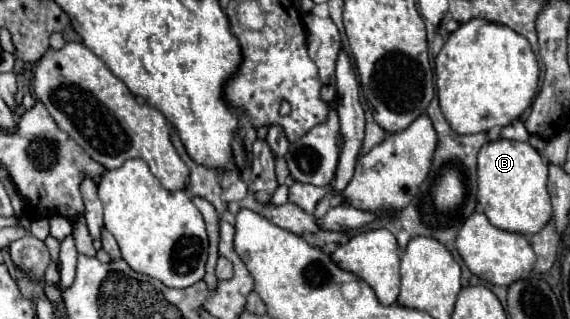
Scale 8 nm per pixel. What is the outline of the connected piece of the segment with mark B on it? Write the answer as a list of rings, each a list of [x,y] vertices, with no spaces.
[[[487,142],[479,152],[477,202],[493,226],[523,236],[537,234],[551,220],[551,200],[547,194],[547,164],[529,142]]]

